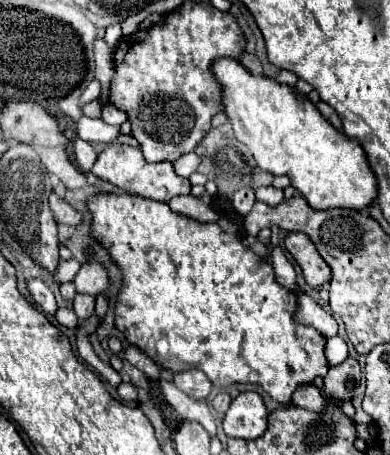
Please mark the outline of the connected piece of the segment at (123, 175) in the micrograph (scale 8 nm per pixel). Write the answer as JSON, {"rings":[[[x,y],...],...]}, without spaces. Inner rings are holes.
{"rings":[[[112,145],[112,147],[106,147],[94,167],[92,167],[92,173],[116,187],[126,187],[126,189],[132,189],[136,191],[140,197],[148,197],[148,199],[154,199],[154,201],[164,201],[168,203],[172,197],[176,195],[188,195],[190,193],[190,181],[176,175],[174,169],[172,169],[172,163],[148,163],[144,157],[142,157],[142,151],[136,149],[136,147],[130,147],[130,145]]]}

